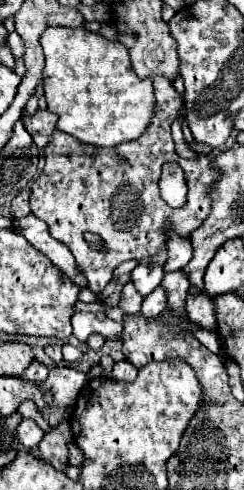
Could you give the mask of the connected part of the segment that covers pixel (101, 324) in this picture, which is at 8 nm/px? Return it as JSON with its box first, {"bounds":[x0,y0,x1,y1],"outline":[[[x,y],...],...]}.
{"bounds":[72,312,122,342],"outline":[[[76,312],[72,316],[72,328],[80,342],[86,342],[92,332],[102,334],[104,338],[116,338],[122,332],[120,324],[110,320],[104,312]]]}

